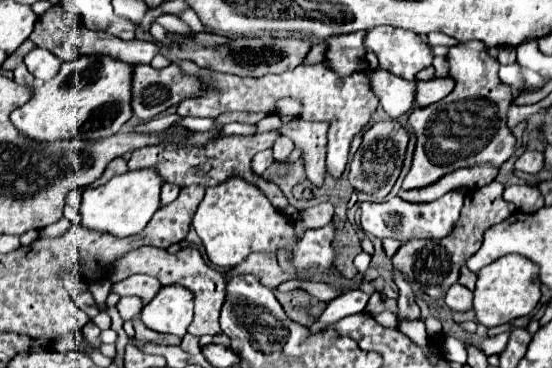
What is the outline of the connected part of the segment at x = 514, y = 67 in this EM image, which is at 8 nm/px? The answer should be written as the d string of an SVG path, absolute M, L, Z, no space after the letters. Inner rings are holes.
M512 63L512 65L504 65L500 67L500 81L510 85L512 89L518 89L520 87L520 81L522 81L522 67L518 63Z

